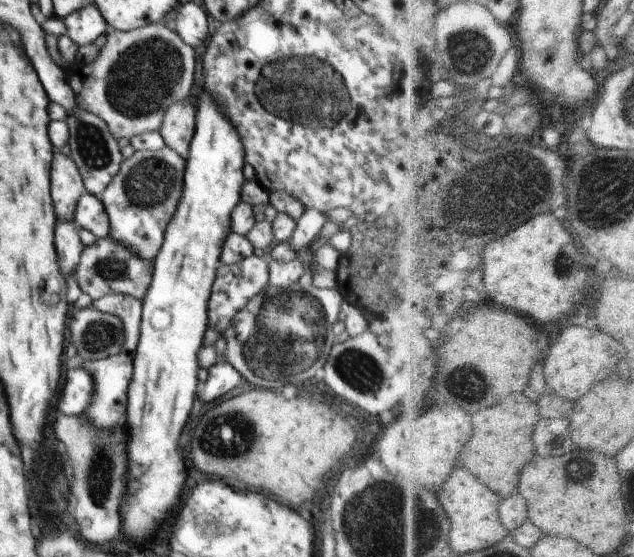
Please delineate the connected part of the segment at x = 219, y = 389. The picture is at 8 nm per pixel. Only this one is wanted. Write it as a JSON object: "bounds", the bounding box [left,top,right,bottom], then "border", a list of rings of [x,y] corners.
{"bounds":[201,363,245,401],"border":[[[217,363],[209,369],[209,379],[205,383],[205,391],[201,393],[203,401],[213,401],[225,393],[235,393],[245,382],[242,375],[229,363]]]}

